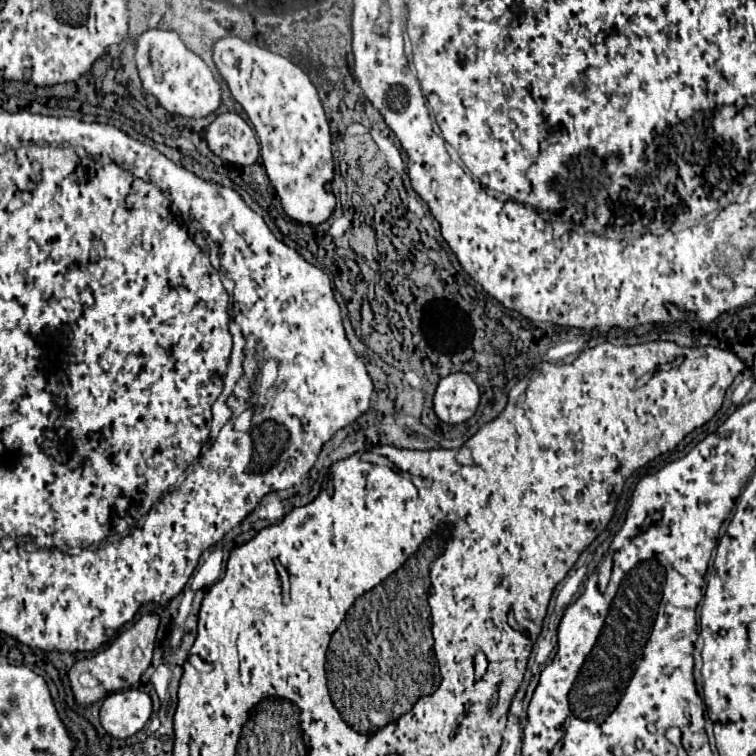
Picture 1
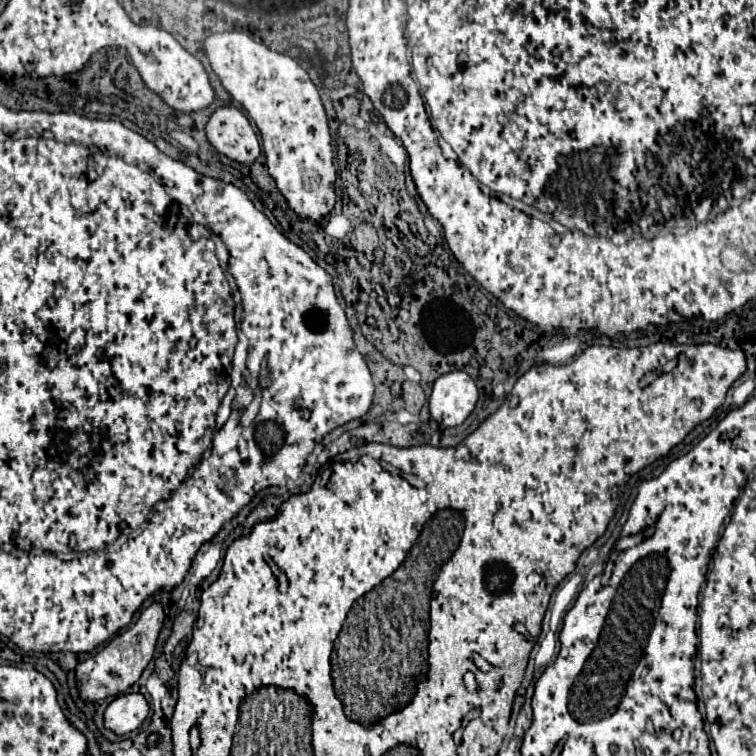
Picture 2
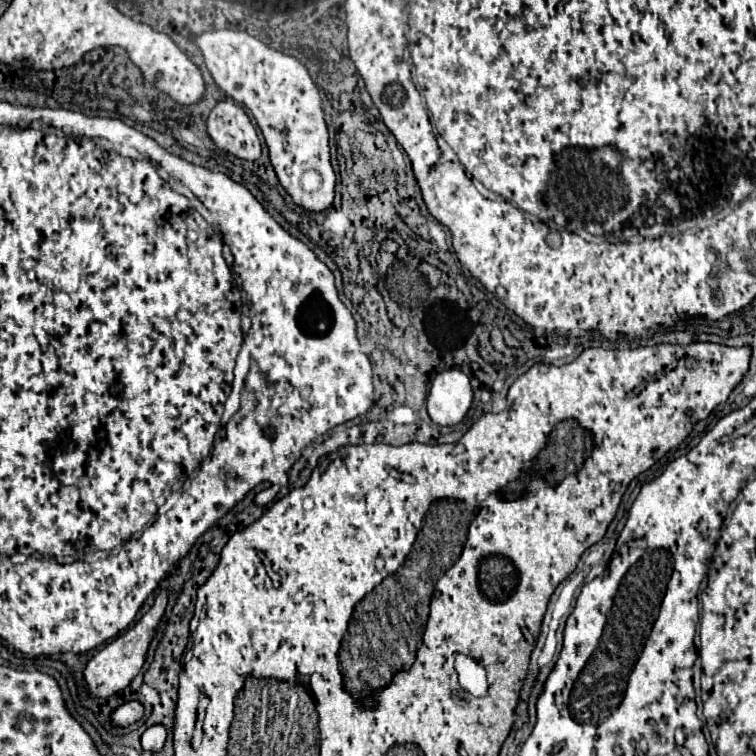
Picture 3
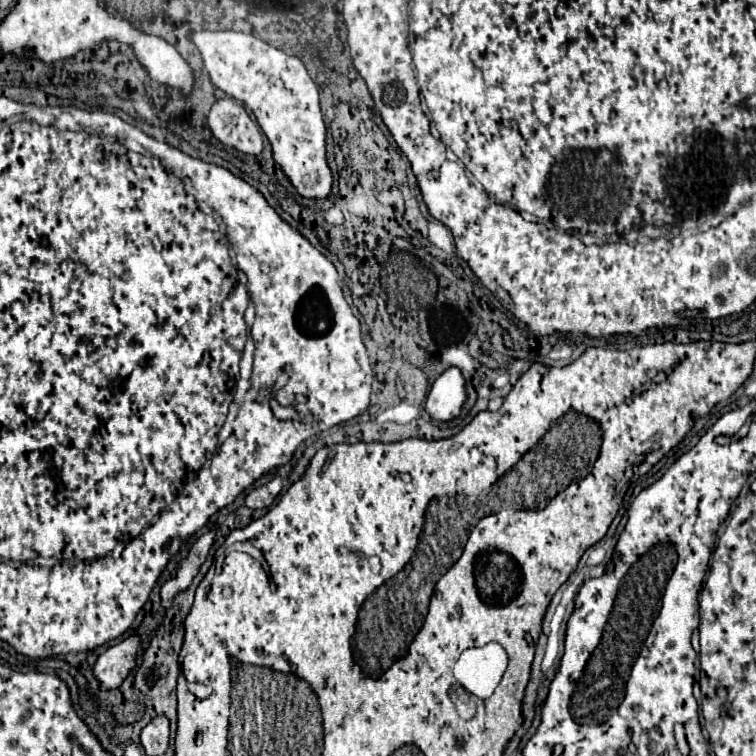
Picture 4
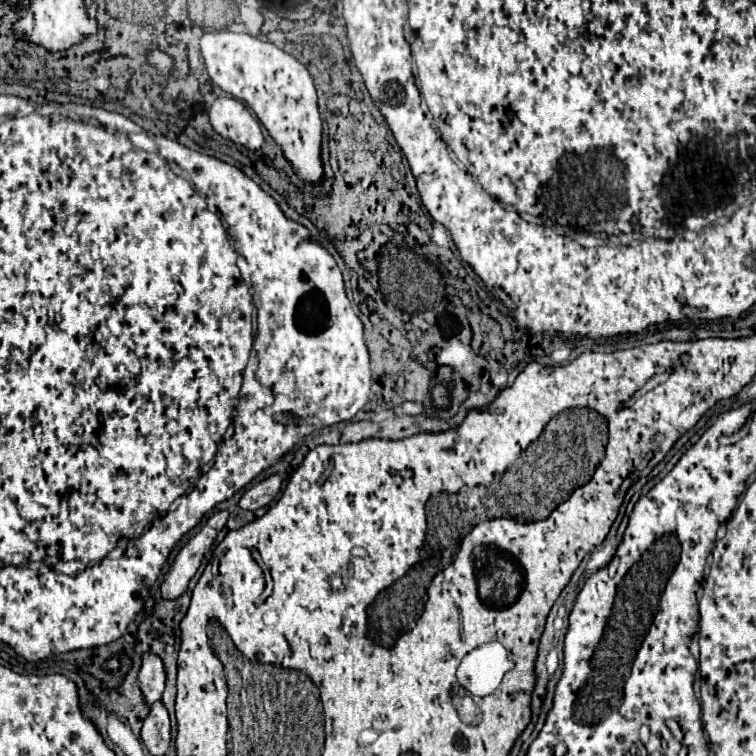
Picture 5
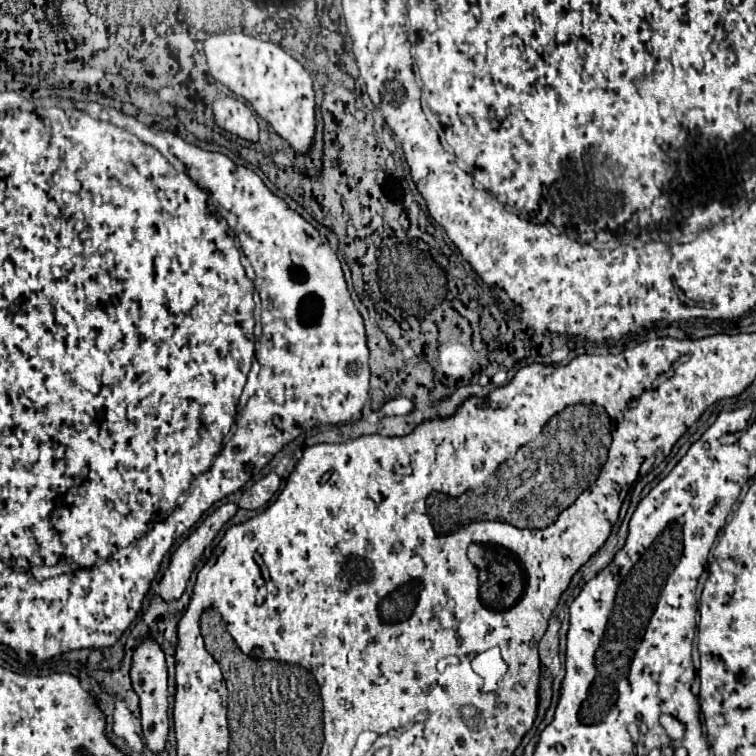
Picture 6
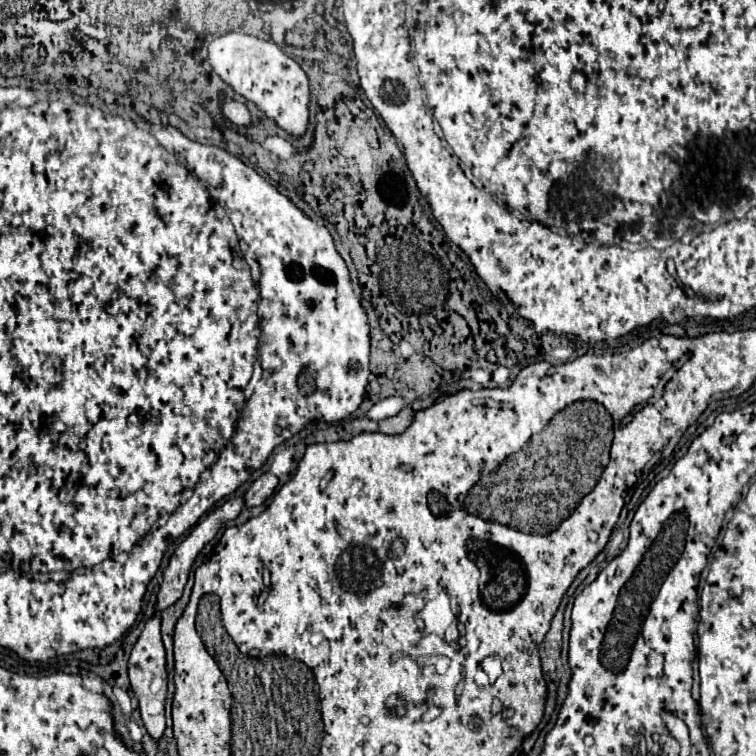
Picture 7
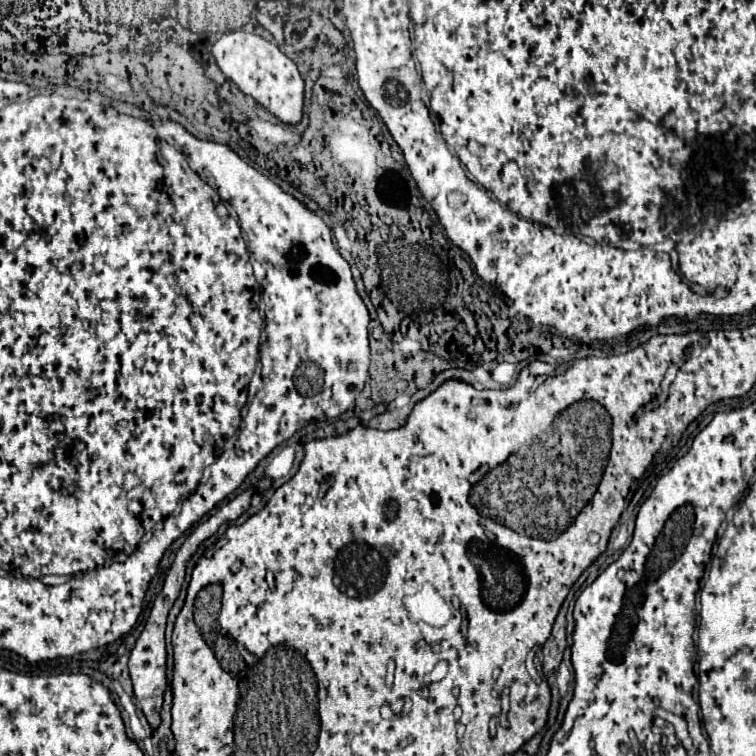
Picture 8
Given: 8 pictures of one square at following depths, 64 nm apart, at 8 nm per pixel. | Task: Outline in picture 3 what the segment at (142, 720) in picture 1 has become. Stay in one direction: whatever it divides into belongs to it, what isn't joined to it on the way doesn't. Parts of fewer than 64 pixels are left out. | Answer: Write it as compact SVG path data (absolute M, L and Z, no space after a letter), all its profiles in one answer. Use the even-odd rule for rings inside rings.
M128 700L110 712L110 720L118 728L126 728L144 716L144 706L138 700Z

